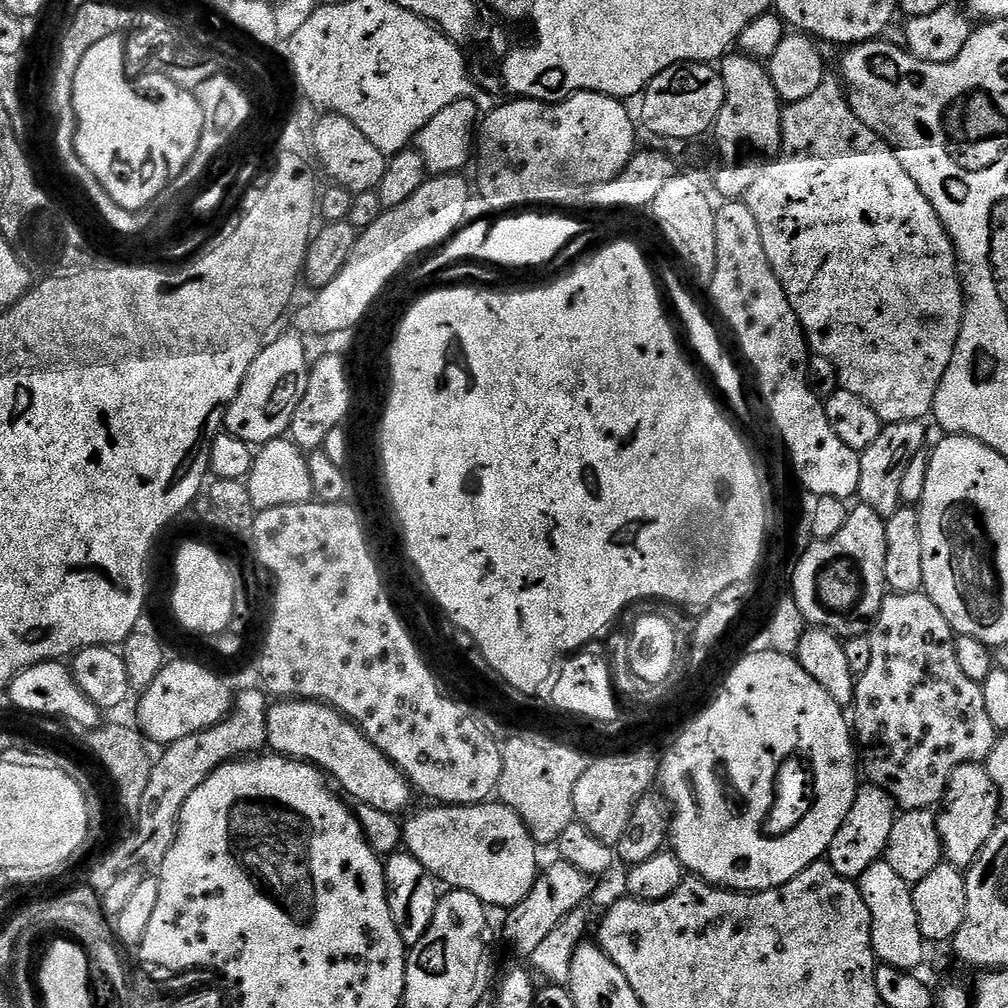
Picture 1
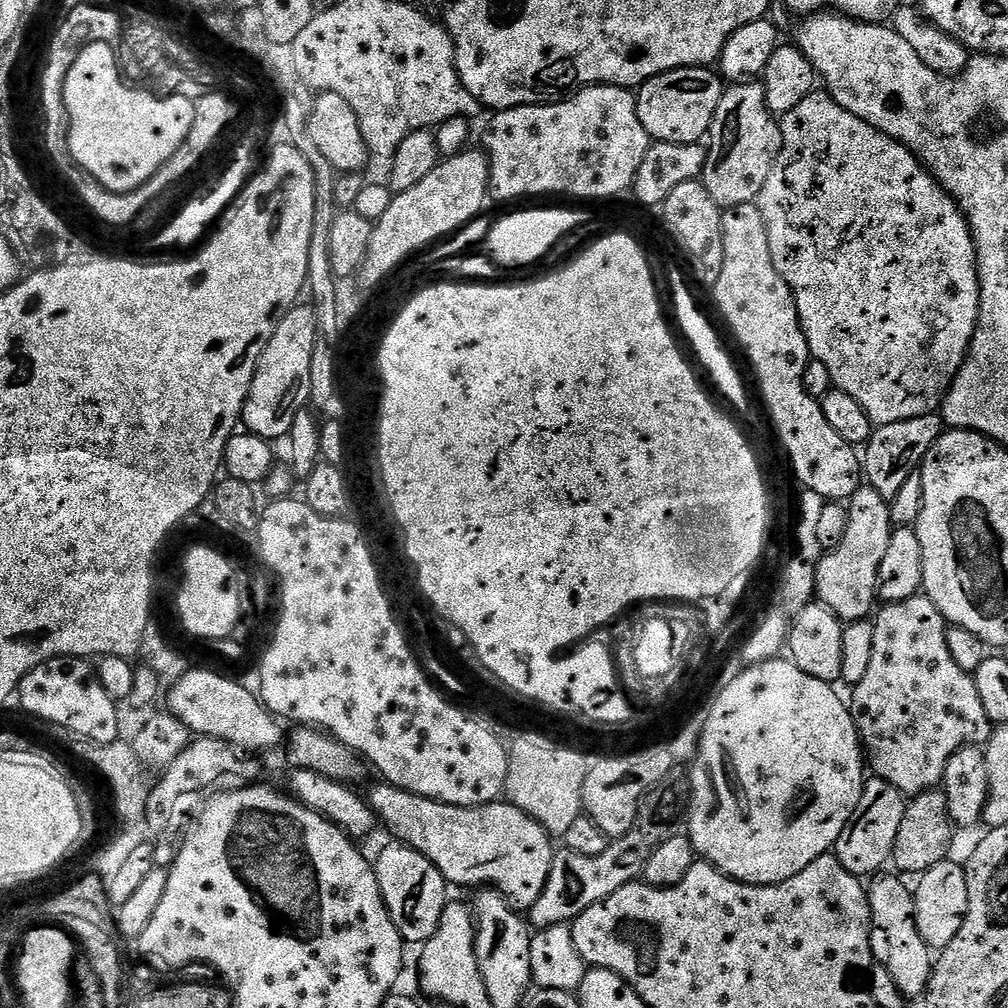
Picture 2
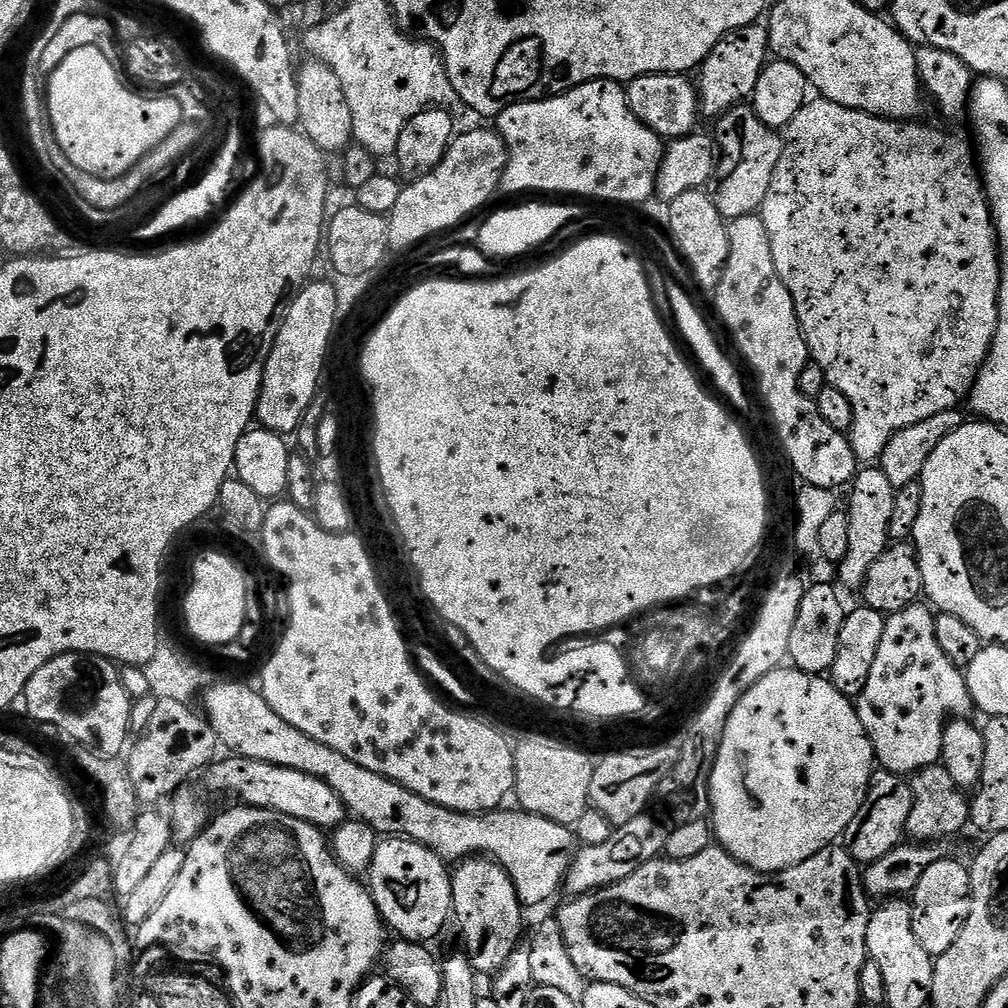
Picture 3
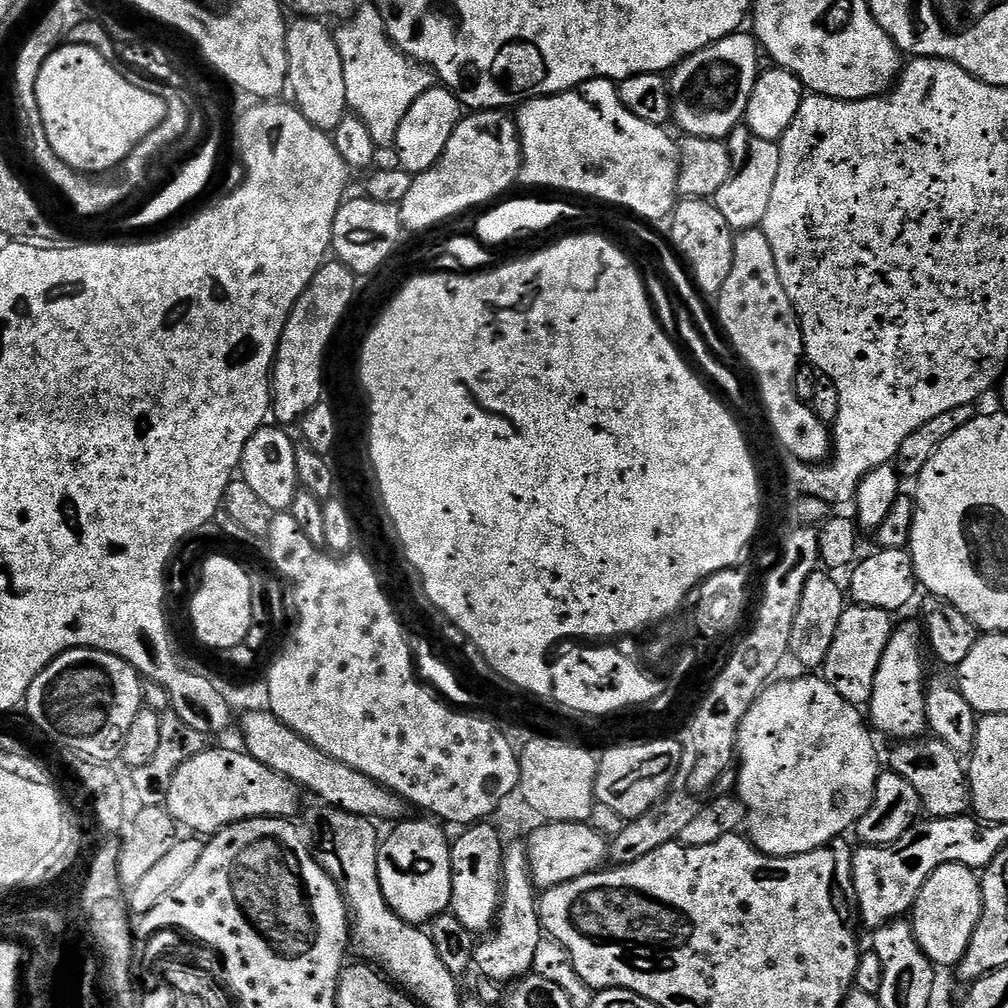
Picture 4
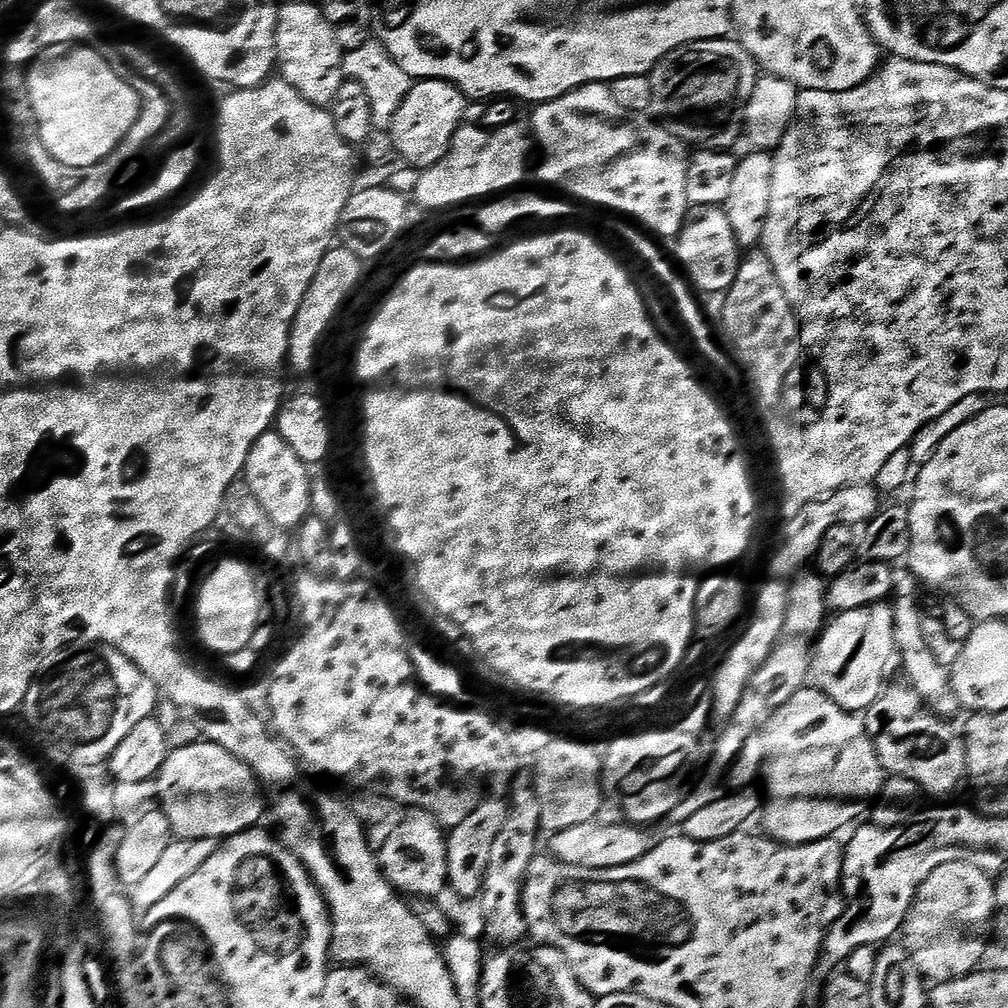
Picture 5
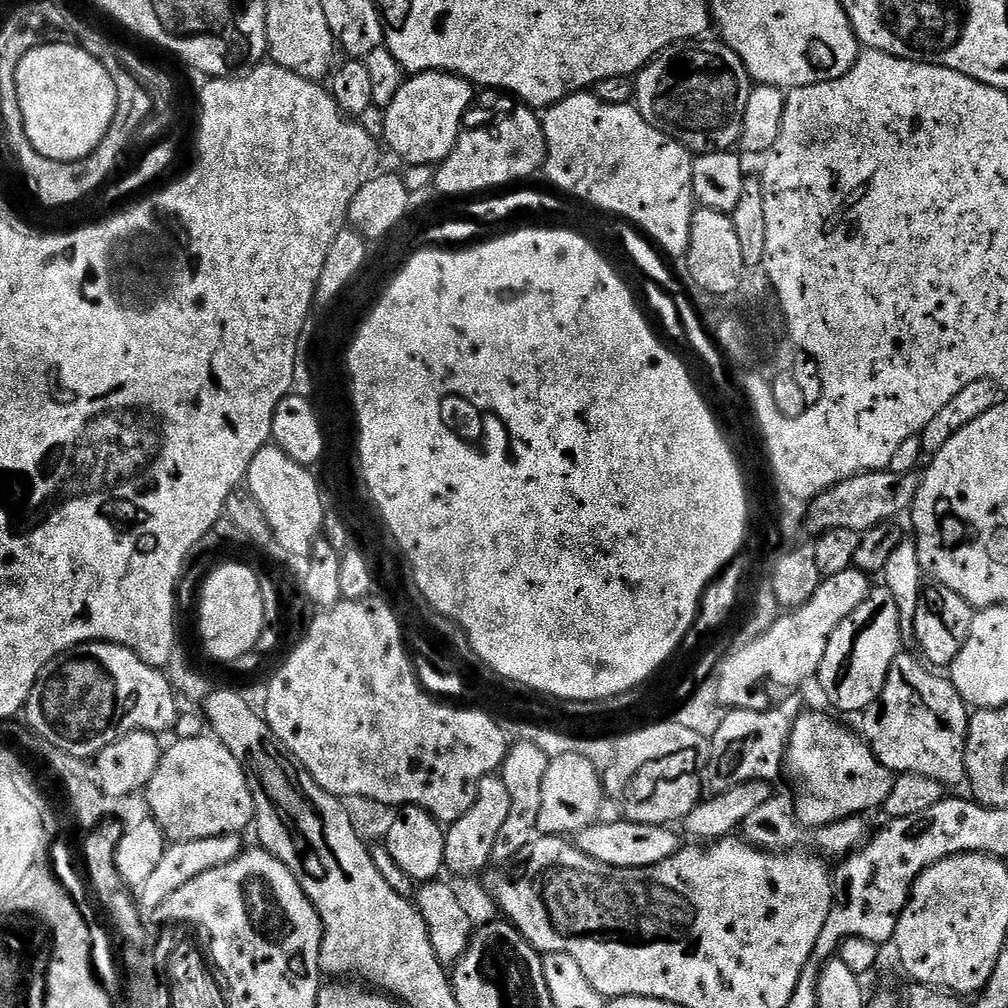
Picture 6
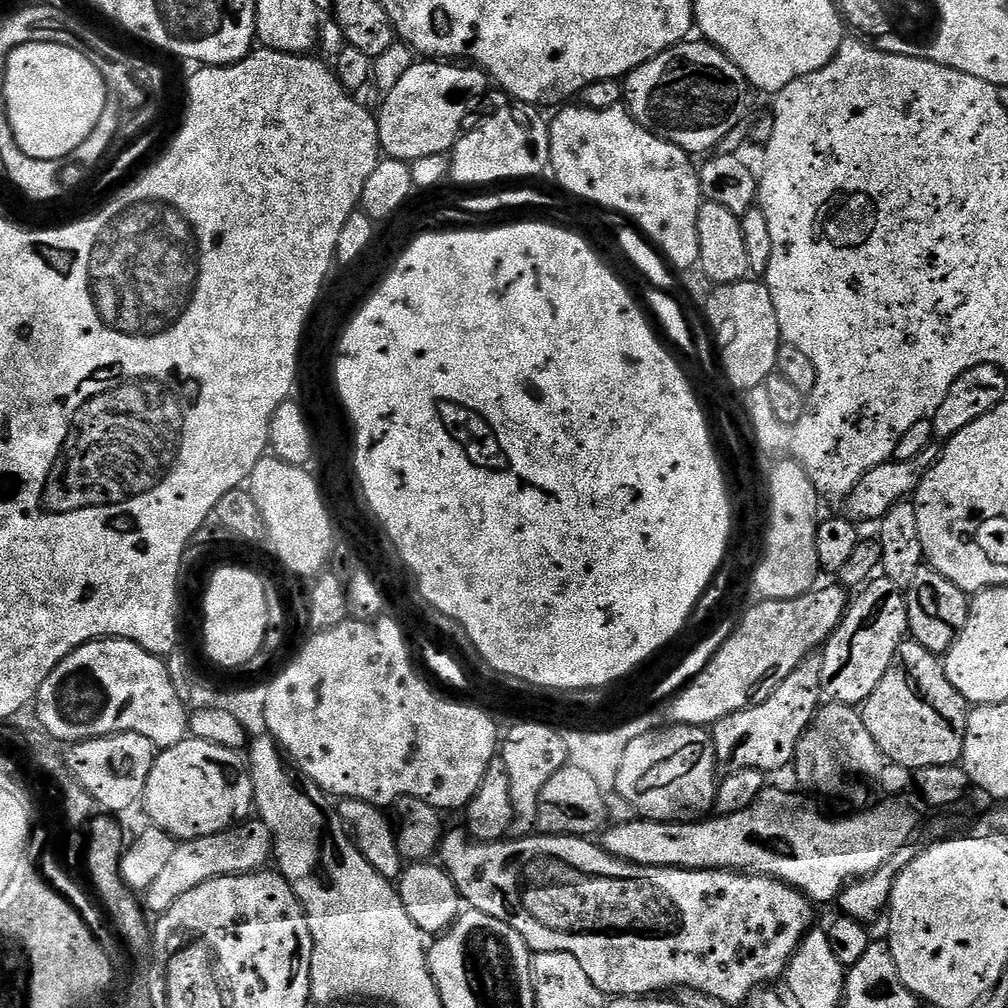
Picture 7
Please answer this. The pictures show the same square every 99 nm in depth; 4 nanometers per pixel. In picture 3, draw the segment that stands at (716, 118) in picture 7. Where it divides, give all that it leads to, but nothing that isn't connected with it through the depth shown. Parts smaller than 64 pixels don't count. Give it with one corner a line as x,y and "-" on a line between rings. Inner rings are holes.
757,22
734,30
728,36
723,36
718,46
714,46
714,50
698,69
701,113
705,117
708,115
712,116
711,118
718,118
724,112
729,112
735,104
745,103
751,97
760,77
760,71
764,68
769,56
768,29
763,23

